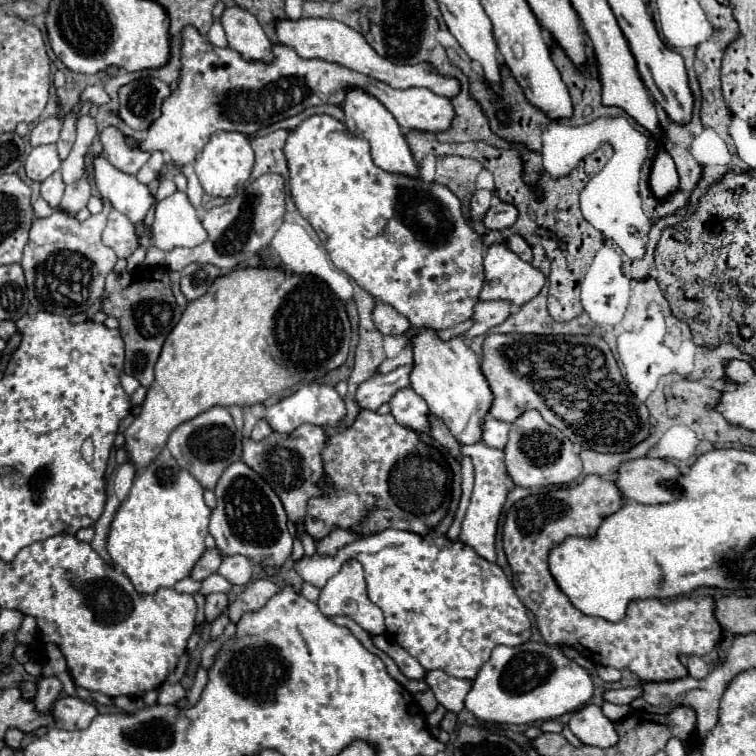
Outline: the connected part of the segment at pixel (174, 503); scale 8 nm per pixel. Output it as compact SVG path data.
M156 459L136 475L128 499L122 501L112 521L108 553L138 593L154 595L160 587L174 587L176 581L190 575L194 563L206 551L204 539L216 497L212 491L206 491L204 497L202 493L202 485L188 471L182 471L174 459Z

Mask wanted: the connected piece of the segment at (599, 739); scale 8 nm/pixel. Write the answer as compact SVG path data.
M586 705L580 711L576 711L568 727L584 745L612 747L620 739L614 729L616 725L608 717L604 717L598 705Z

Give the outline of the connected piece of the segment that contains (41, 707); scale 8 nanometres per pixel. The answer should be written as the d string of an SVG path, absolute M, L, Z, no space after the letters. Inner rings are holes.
M50 675L50 677L42 677L38 683L38 691L36 691L36 707L38 711L48 711L48 707L62 695L62 683L58 677Z

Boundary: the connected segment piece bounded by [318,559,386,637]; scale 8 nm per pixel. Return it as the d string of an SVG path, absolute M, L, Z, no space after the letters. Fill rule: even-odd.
M350 559L342 565L342 569L328 579L328 583L322 587L320 591L320 599L318 599L318 609L328 615L348 615L352 617L364 631L368 631L370 635L386 635L386 627L384 627L384 615L382 609L378 605L374 605L366 593L366 581L364 581L364 569L356 559Z

